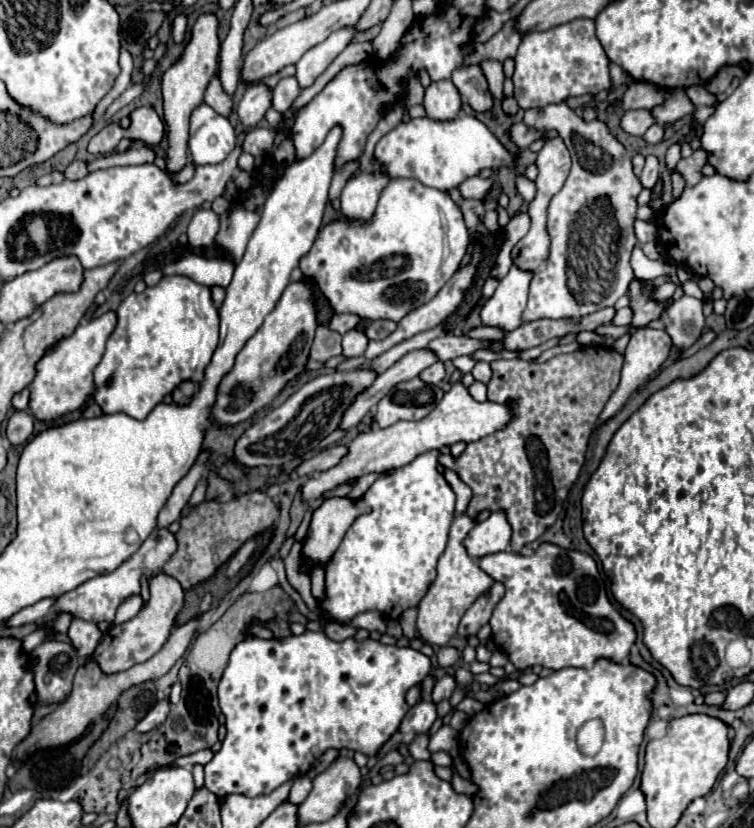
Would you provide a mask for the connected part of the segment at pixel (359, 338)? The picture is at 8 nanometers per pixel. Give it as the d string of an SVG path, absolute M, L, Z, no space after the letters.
M349 330L345 332L343 336L343 356L345 358L355 358L355 356L363 356L365 354L365 348L369 344L369 338L363 330Z

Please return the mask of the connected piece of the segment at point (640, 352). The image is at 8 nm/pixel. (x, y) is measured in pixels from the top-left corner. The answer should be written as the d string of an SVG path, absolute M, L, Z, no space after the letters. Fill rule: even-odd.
M637 328L633 334L631 334L631 340L627 344L627 350L625 350L625 364L623 364L623 374L621 374L621 382L617 386L617 390L613 392L613 396L607 400L605 408L601 410L601 416L599 416L599 424L605 424L609 418L613 418L621 408L623 404L627 402L627 398L651 376L655 374L661 364L667 360L671 352L671 340L669 336L663 332L663 330L651 330L651 328Z

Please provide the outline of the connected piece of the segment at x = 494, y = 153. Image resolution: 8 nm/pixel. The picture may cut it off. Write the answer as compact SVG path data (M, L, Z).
M461 114L455 120L437 122L431 118L413 118L401 122L395 130L385 134L375 146L373 156L387 168L391 178L415 178L425 186L449 192L483 168L517 168L517 154L509 152L475 116Z

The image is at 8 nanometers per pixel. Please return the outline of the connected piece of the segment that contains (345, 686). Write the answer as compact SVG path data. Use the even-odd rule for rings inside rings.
M303 632L287 638L249 638L239 642L229 658L229 664L219 680L217 698L219 708L225 714L225 740L221 750L205 764L205 786L217 796L243 794L249 798L271 794L281 784L303 776L311 770L313 762L323 756L325 750L353 750L365 756L375 752L389 740L399 728L409 706L405 692L417 686L429 674L431 662L425 654L413 648L385 646L377 640L357 642L347 638L335 642L325 632Z

